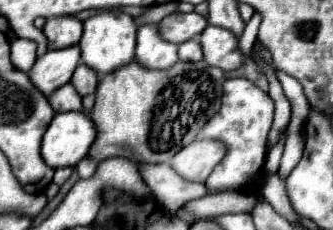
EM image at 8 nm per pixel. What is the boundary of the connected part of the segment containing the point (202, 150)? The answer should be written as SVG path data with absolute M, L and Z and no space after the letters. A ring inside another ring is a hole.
M199 139L181 149L173 161L171 167L189 181L205 183L205 179L211 175L213 167L221 161L225 155L225 145L215 139Z

